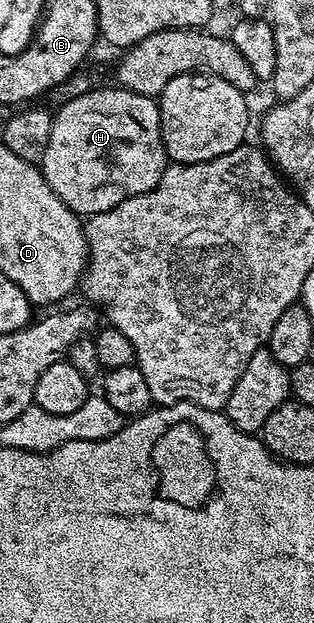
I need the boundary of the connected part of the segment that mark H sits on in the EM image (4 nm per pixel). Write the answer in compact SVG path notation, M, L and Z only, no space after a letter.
M95 87L57 108L42 172L46 183L77 215L110 211L134 195L150 191L166 168L160 134L160 106L130 89Z

